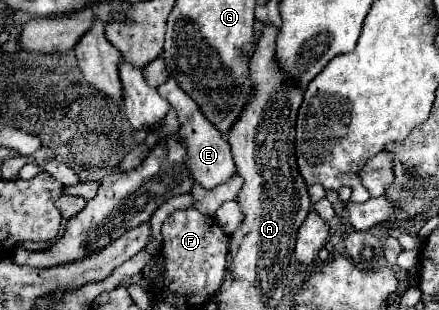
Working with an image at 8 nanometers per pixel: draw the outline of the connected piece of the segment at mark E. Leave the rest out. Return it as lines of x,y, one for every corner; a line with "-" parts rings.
167,80
167,84
163,84
159,90
159,96
163,96
171,108
175,108
177,118
179,118
179,140
183,142
183,146
187,148
185,154
185,166
191,170
191,176
195,178
197,184
201,184
203,188
215,188
217,184
227,182
233,174
235,174
235,162
231,158
231,150
227,140
219,134
219,130
199,112
197,104
191,100
189,94
185,94
175,80

